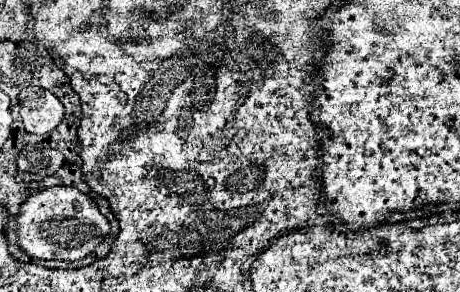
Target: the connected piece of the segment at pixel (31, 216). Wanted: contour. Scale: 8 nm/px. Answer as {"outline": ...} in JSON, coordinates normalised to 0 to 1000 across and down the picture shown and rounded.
{"outline":[[[148,637],[100,644],[61,671],[43,705],[35,767],[35,836],[52,870],[87,890],[174,890],[239,795],[235,753],[217,733],[204,685]]]}

